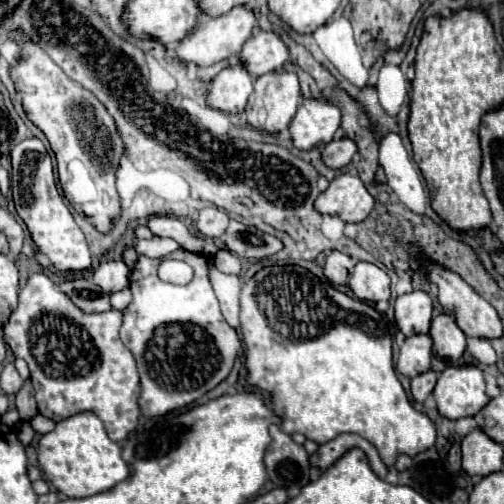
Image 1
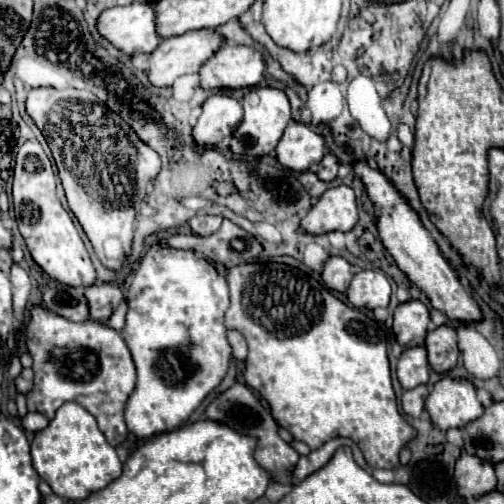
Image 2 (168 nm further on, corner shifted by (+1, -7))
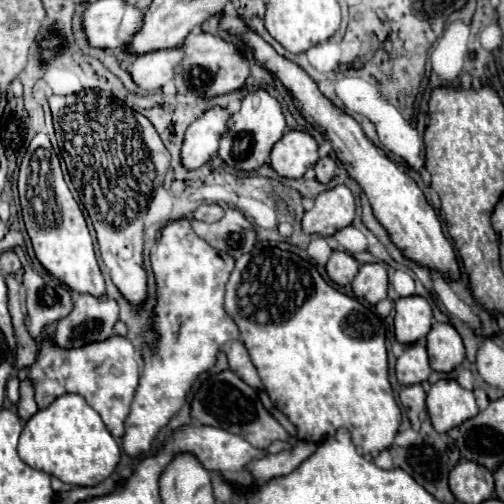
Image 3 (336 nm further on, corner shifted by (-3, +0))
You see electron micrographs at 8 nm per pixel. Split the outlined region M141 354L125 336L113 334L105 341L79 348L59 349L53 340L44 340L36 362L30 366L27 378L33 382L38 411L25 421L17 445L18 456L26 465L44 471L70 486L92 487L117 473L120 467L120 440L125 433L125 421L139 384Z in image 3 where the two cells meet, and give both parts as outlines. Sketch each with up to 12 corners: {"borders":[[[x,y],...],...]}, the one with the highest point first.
{"borders":[[[125,336],[44,340],[27,378],[39,408],[77,393],[120,441],[141,354]],[[77,393],[23,424],[26,465],[79,487],[117,473],[123,454]]]}

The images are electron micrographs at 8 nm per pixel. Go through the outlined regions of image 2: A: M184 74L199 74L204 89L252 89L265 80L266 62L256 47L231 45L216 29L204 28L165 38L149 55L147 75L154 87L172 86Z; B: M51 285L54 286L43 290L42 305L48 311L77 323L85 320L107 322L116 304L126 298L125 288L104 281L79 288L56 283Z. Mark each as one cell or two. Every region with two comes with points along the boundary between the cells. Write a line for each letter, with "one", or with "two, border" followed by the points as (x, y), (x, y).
A: two, border (229, 44), (224, 45), (214, 53), (199, 68), (199, 73)
B: two, border (85, 287), (84, 295), (91, 319)

